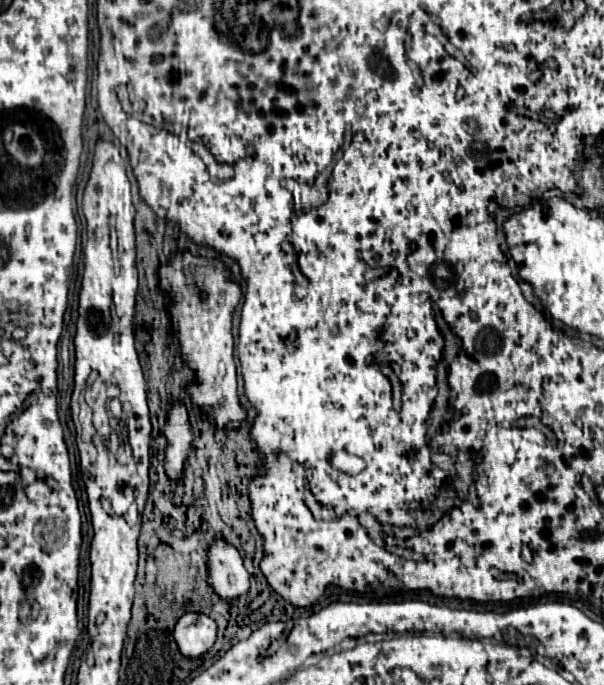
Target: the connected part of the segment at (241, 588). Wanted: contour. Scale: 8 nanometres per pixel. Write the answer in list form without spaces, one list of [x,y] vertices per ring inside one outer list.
[[[218,541],[210,547],[208,573],[214,591],[224,599],[240,597],[248,591],[248,571],[242,565],[242,557],[224,541]]]

